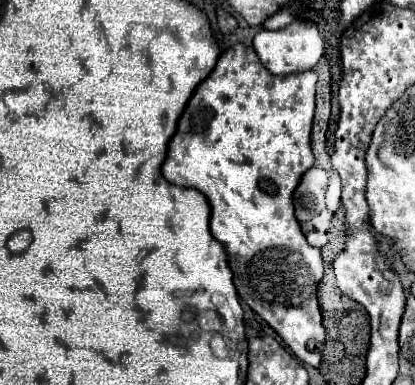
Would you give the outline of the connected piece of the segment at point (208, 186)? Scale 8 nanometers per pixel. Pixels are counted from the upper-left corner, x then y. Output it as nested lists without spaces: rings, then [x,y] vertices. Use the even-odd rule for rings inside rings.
[[[237,43],[233,47],[229,47],[225,53],[219,55],[217,65],[213,67],[213,71],[207,75],[207,79],[203,79],[195,93],[191,95],[191,99],[187,101],[179,123],[177,123],[177,131],[173,135],[173,139],[169,141],[169,149],[167,149],[167,159],[163,163],[163,177],[173,183],[173,185],[183,185],[183,187],[195,187],[197,191],[201,191],[207,201],[211,203],[211,233],[213,237],[223,243],[227,255],[229,255],[229,267],[233,271],[233,283],[237,287],[239,297],[253,309],[257,311],[277,333],[279,337],[291,347],[291,351],[307,365],[311,367],[319,367],[321,365],[321,349],[325,343],[325,329],[321,325],[321,311],[319,311],[319,303],[317,303],[317,285],[323,277],[323,261],[321,261],[321,249],[315,249],[307,243],[295,215],[293,215],[293,189],[297,187],[301,175],[313,167],[313,153],[311,153],[311,123],[313,123],[313,111],[315,111],[315,85],[317,85],[317,73],[313,69],[291,75],[291,77],[275,77],[269,71],[265,71],[265,67],[259,63],[257,53],[253,51],[251,45],[243,45]]]

